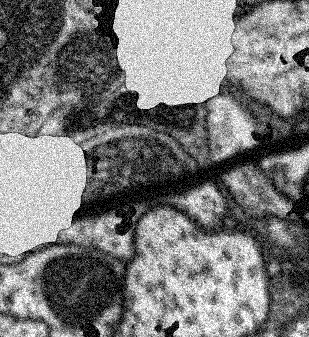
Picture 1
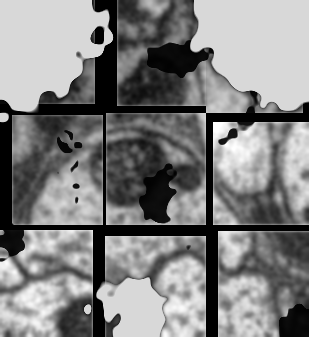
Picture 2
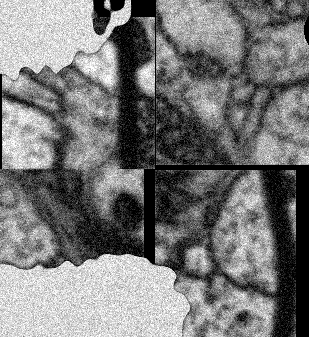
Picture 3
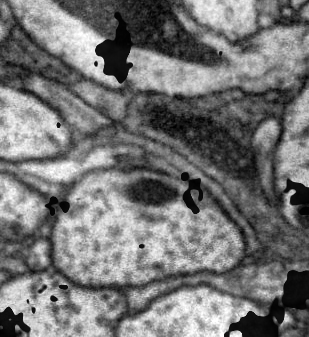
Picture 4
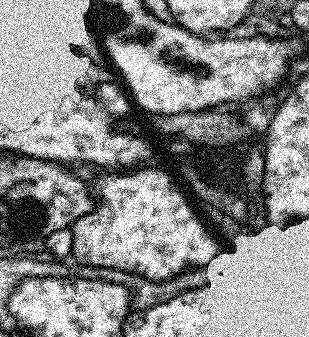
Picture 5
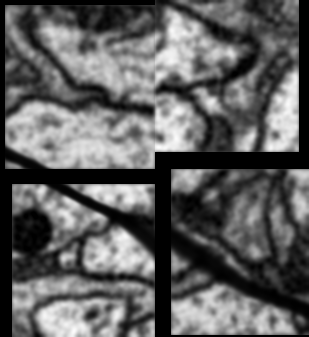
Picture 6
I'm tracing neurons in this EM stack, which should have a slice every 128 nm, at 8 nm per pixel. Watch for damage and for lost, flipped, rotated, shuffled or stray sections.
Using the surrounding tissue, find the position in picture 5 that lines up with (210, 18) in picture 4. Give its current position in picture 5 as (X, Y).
(196, 29)

